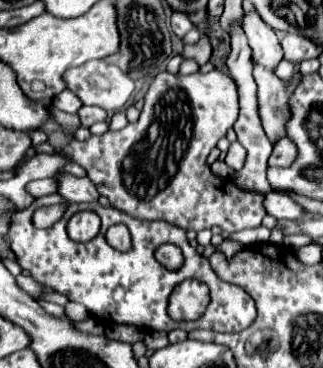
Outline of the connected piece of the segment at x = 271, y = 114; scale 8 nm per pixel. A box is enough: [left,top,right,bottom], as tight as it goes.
[254,64,300,142]

